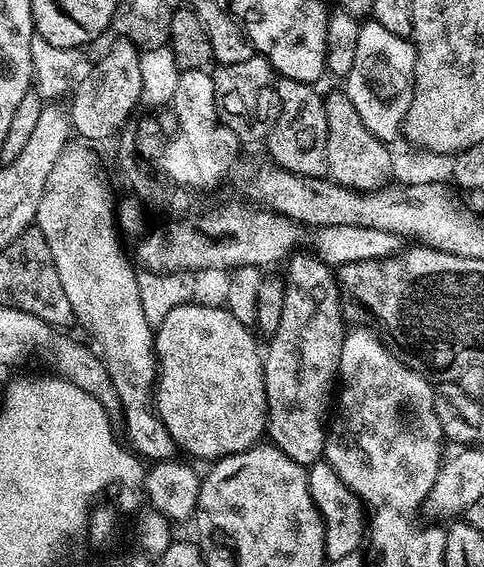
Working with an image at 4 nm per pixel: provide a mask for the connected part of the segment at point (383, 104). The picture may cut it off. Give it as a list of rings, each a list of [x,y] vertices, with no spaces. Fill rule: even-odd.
[[[371,19],[362,24],[355,63],[349,74],[343,78],[343,92],[354,104],[363,126],[380,141],[393,143],[402,132],[413,98],[416,54],[410,38],[391,35],[391,31],[379,27],[379,23]]]

